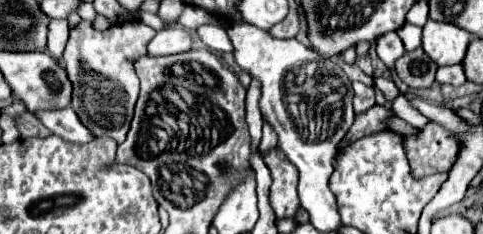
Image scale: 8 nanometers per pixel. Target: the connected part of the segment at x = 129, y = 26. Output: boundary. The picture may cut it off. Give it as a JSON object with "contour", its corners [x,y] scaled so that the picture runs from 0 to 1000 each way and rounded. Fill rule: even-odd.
{"contour":[[[168,85],[143,120],[139,205],[130,222],[130,282],[151,359],[147,453],[168,530],[193,581],[226,581],[238,607],[255,607],[275,504],[275,453],[288,410],[288,333],[275,299],[275,265],[304,231],[304,188],[321,154],[321,128],[292,85],[263,85],[234,103],[222,128],[197,128],[193,94]]]}

